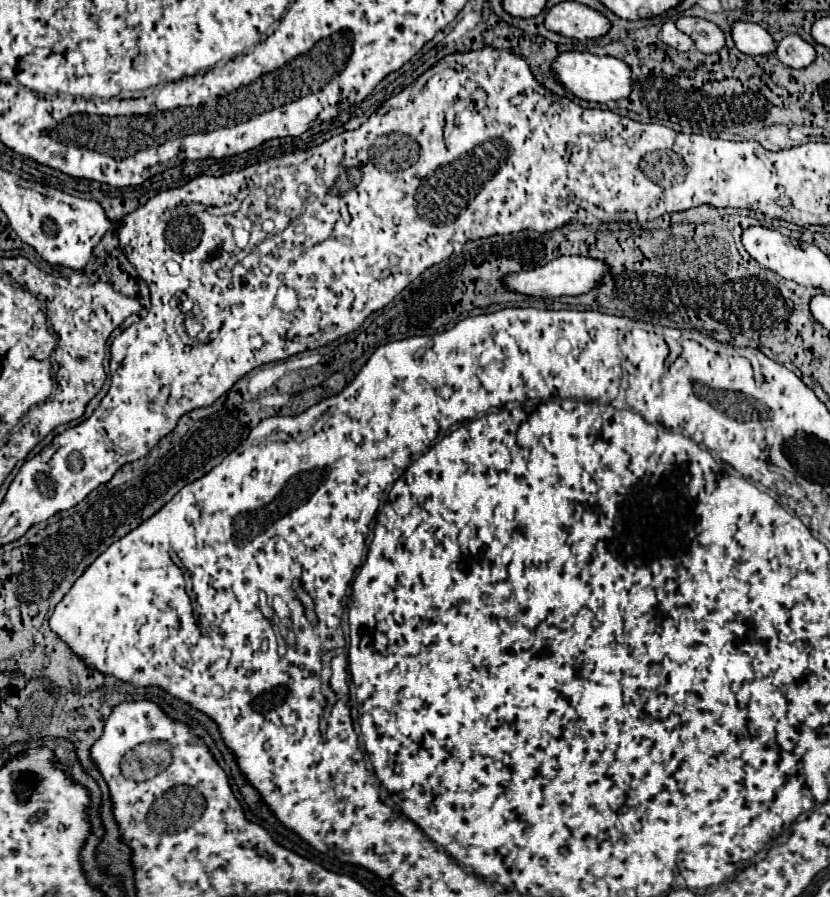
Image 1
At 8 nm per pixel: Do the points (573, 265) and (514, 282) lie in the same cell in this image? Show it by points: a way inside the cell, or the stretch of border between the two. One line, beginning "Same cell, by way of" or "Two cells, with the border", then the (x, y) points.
Same cell, by way of (544, 281)

